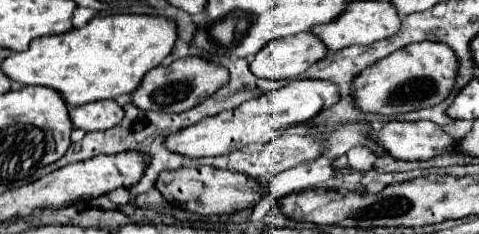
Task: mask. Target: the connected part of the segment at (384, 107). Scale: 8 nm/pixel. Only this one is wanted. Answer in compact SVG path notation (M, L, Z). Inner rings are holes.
M424 40L408 44L362 70L352 82L352 98L362 112L392 118L444 102L456 84L456 76L458 58L454 50L448 44Z

